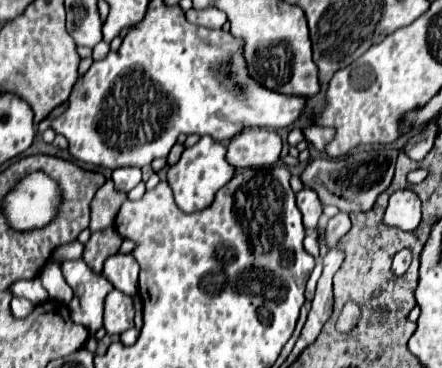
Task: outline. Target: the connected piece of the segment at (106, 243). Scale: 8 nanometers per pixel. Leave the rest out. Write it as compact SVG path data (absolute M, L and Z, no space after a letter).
M107 228L101 234L91 234L89 242L84 244L82 258L86 264L97 274L103 270L105 260L119 252L123 238L117 234L115 228Z

